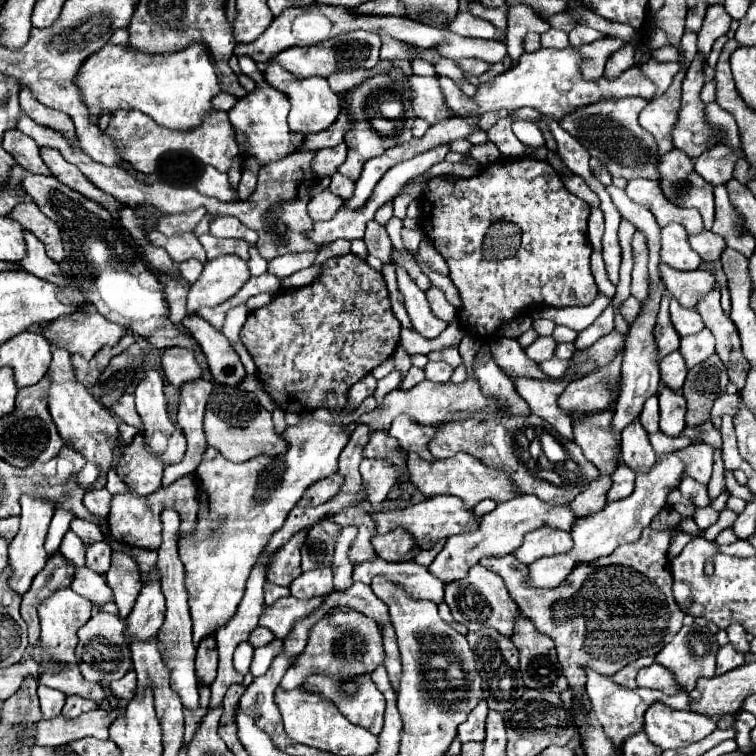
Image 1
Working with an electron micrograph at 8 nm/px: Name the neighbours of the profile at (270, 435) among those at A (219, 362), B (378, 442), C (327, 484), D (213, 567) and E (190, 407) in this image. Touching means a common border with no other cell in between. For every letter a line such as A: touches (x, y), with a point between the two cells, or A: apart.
A: touches (226, 385)
B: apart
C: apart
D: touches (258, 454)
E: touches (204, 416)

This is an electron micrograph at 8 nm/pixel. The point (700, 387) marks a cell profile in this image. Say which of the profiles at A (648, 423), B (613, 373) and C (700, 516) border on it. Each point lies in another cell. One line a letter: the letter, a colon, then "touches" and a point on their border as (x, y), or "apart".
A: apart
B: apart
C: apart

